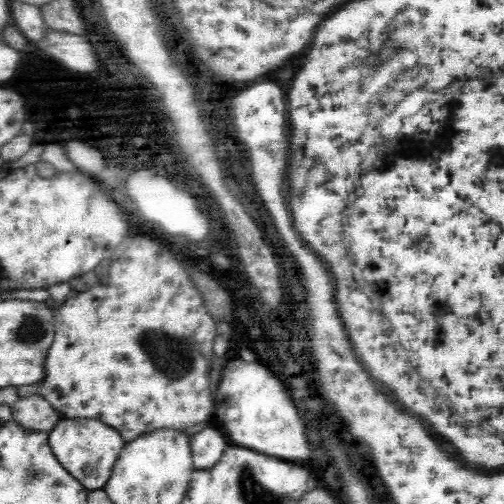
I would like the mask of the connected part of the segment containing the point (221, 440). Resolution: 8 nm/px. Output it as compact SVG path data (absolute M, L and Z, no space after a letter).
M206 428L202 432L194 432L189 436L189 445L192 450L191 456L195 471L210 469L218 463L218 460L224 455L226 450L226 434L214 430L214 428Z

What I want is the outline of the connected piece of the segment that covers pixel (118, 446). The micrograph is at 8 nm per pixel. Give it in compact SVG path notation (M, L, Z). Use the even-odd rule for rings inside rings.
M62 418L49 432L49 447L54 457L88 491L104 488L125 444L115 428L92 418Z

